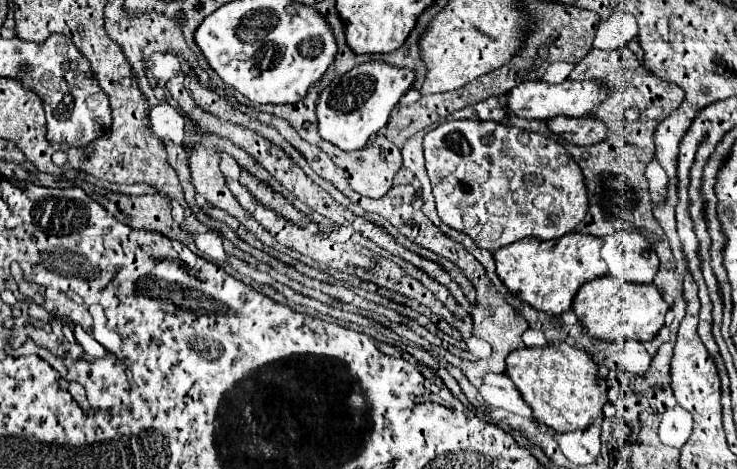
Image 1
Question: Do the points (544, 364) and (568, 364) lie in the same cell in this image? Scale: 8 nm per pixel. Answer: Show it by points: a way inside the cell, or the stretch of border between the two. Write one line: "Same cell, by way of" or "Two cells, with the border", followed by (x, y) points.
Same cell, by way of (555, 356)

